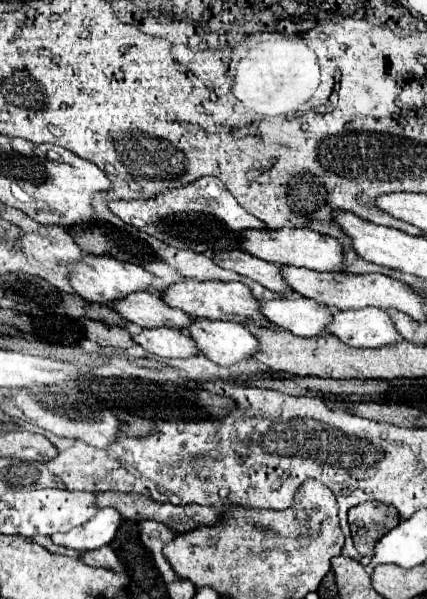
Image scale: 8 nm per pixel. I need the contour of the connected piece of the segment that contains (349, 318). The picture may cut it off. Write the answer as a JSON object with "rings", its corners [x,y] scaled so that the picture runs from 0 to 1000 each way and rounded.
{"rings":[[[857,513],[843,519],[782,519],[782,536],[773,539],[768,553],[782,556],[792,566],[801,566],[810,576],[852,579],[852,583],[904,579],[904,576],[923,576],[927,569],[937,569],[937,556],[923,536],[913,533],[913,526],[899,516],[881,516],[881,513]]]}

